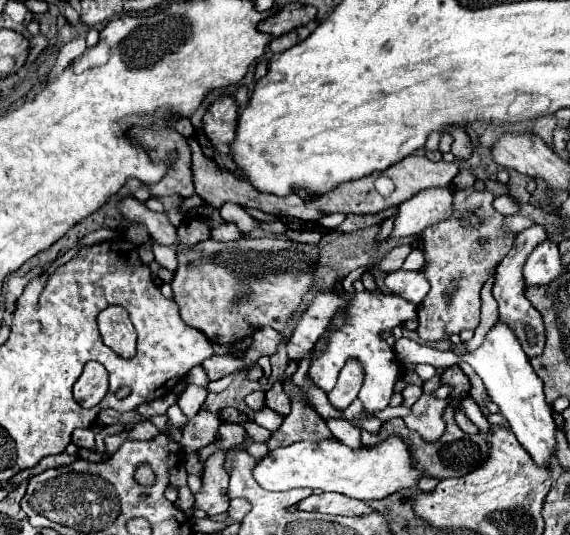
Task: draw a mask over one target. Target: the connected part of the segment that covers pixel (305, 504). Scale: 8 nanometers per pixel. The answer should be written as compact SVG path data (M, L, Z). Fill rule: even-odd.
M318 493L302 499L298 503L300 511L322 511L322 513L334 513L334 515L364 515L370 513L368 505L356 499L350 499L346 495L338 493Z

